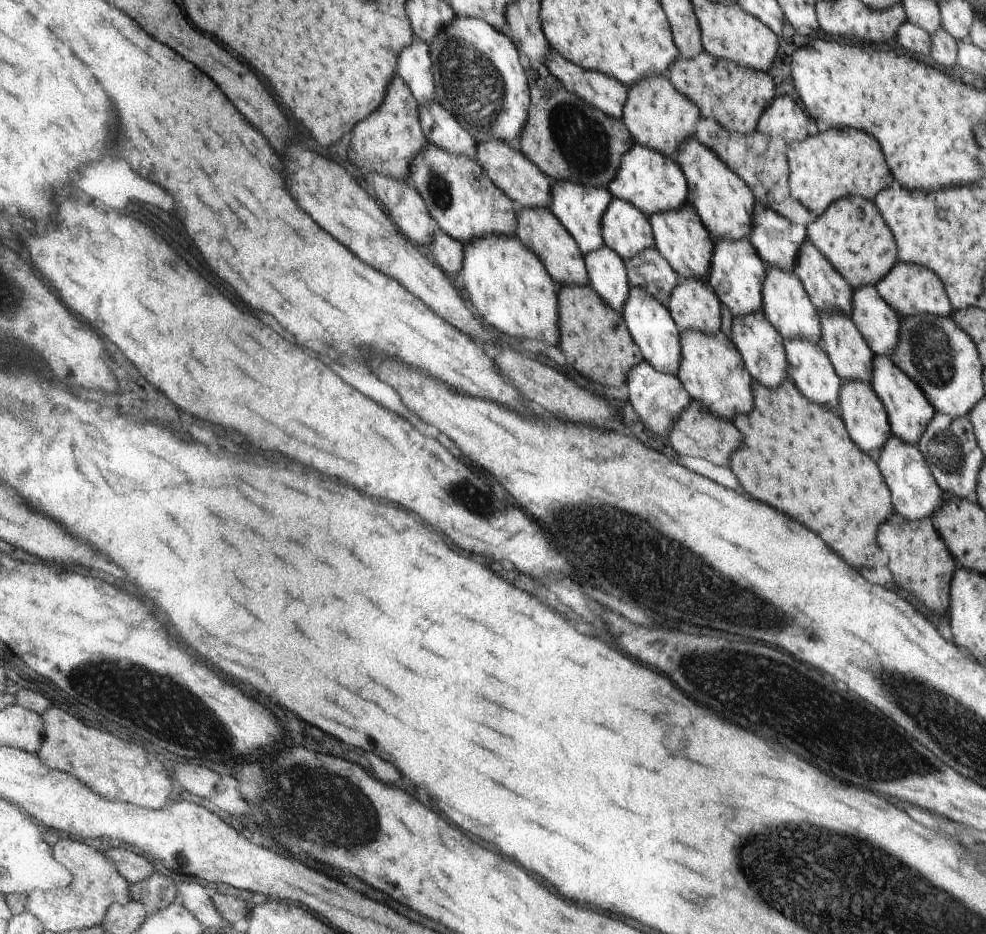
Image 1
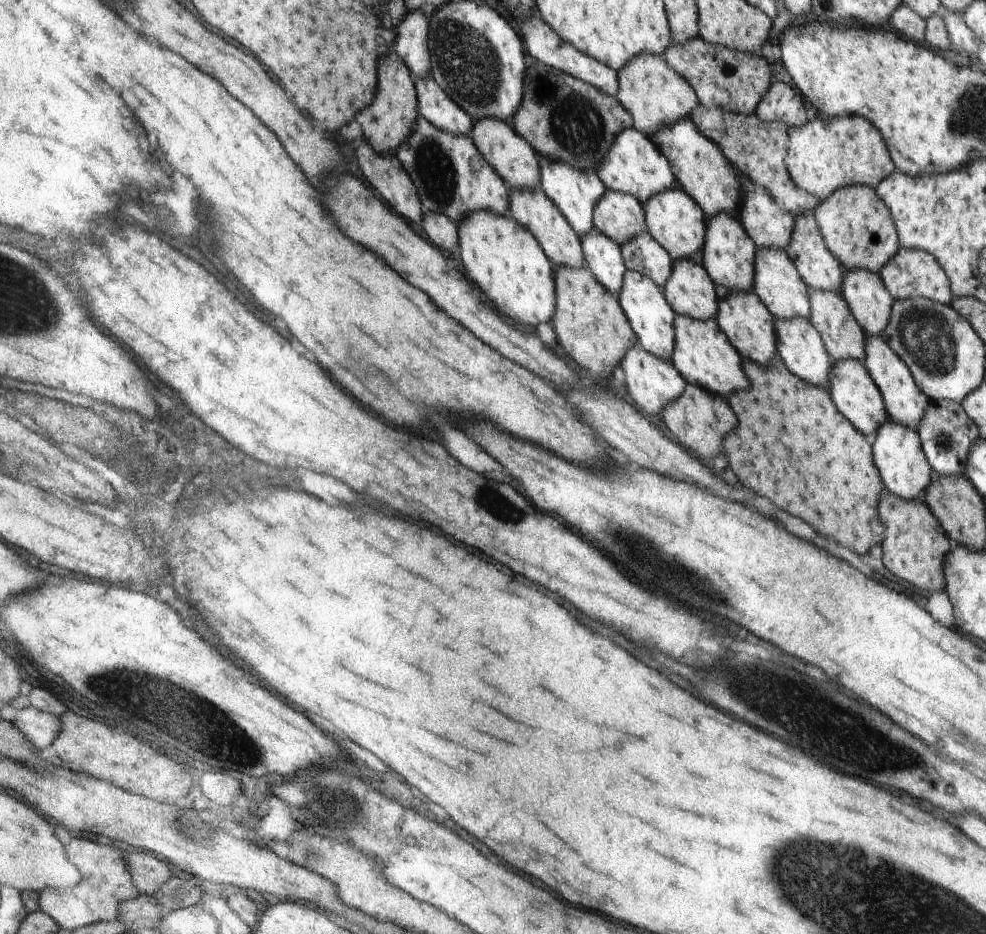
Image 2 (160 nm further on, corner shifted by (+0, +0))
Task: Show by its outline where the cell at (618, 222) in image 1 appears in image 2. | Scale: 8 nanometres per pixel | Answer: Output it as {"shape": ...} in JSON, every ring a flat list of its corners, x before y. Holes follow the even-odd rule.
{"shape":[[608,190,594,209,593,226,611,239,625,243,647,230,641,203,634,195]]}

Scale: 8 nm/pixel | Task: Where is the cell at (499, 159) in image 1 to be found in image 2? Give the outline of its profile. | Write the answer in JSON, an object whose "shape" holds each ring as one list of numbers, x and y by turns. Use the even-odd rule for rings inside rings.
{"shape":[[492,117,483,118,473,123,473,130,468,134,486,158,490,166,506,179,515,189,536,189,541,182,540,159,533,147,529,145,510,122]]}

